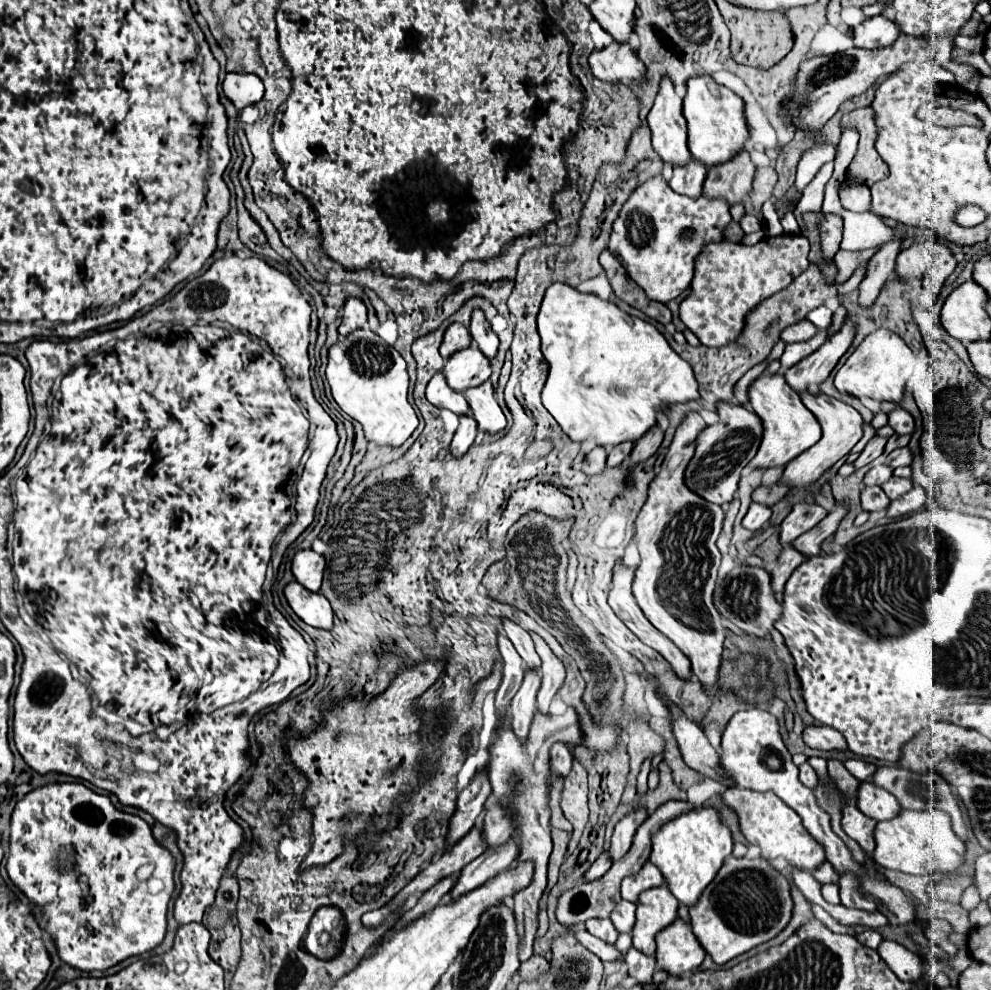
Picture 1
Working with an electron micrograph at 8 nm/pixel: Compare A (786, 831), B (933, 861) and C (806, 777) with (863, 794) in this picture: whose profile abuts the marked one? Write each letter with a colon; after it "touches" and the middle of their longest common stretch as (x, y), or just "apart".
A: apart
B: touches (890, 818)
C: apart

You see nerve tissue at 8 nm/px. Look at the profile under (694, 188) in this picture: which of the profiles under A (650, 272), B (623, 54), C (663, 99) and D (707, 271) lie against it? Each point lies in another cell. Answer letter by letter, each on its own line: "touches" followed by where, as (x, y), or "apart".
A: touches (681, 193)
B: apart
C: touches (683, 163)
D: apart

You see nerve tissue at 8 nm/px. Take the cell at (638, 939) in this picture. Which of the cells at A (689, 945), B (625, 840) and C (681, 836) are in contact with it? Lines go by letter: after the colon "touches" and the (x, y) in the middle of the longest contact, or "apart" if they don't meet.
A: touches (658, 932)
B: apart
C: touches (672, 893)

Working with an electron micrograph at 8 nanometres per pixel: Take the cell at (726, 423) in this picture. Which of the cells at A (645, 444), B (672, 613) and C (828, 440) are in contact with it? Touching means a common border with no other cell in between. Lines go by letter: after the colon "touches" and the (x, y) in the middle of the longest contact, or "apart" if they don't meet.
A: apart
B: touches (685, 469)
C: apart

